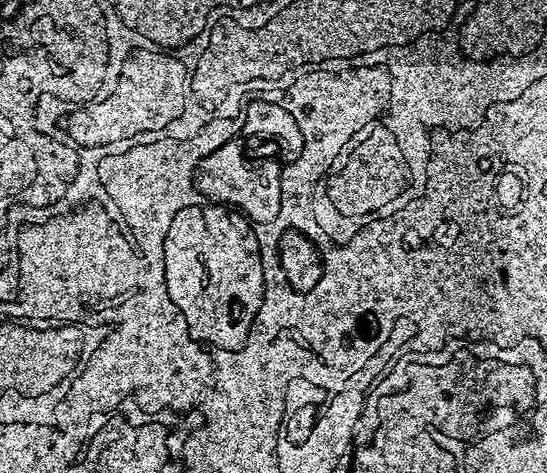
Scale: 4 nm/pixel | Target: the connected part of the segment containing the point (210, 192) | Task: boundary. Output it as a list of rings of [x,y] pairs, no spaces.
[[[240,140],[222,144],[210,156],[206,156],[196,165],[195,183],[199,197],[209,203],[223,204],[233,211],[245,214],[252,224],[267,224],[278,216],[280,207],[281,163],[272,158],[255,158],[244,151]]]

